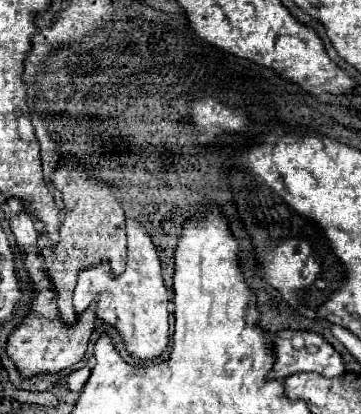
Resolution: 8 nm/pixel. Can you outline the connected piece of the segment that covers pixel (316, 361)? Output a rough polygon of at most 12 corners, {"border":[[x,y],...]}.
{"border":[[290,331],[272,337],[274,379],[294,373],[338,377],[344,361],[318,333],[304,331],[296,351]]}

